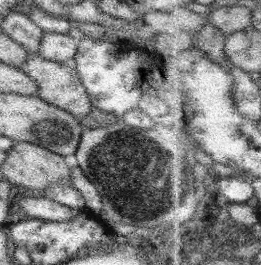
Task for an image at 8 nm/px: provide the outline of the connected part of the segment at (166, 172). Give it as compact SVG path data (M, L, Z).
M114 117L112 122L107 126L97 127L96 129L89 129L85 133L81 133L76 151L73 153L76 158L76 165L81 169L81 172L86 176L86 179L90 180L90 183L96 188L98 195L101 199L101 210L100 213L95 215L95 218L104 225L114 225L114 223L126 223L126 225L134 225L134 223L138 223L138 227L148 227L148 223L146 221L150 221L150 219L154 219L156 215L160 215L160 213L164 213L166 209L168 209L168 203L174 203L174 199L180 199L180 203L182 203L182 199L184 199L184 195L186 195L186 165L184 165L184 159L182 159L182 155L180 155L180 159L174 159L174 155L168 155L166 153L166 157L164 157L164 151L154 143L154 141L150 141L150 139L146 139L142 133L140 133L140 128L136 127L128 127L124 122L117 121L117 117Z

